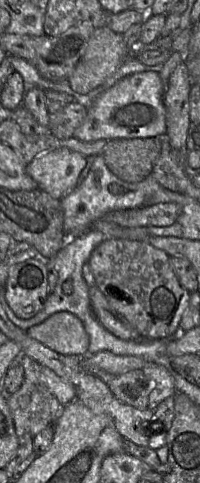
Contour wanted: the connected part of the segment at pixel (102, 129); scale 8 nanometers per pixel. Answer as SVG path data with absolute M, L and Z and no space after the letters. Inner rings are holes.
M154 71L137 72L117 81L103 92L87 108L87 115L82 125L73 134L84 142L99 139L132 139L166 136L166 108L164 105L165 85L159 73Z

